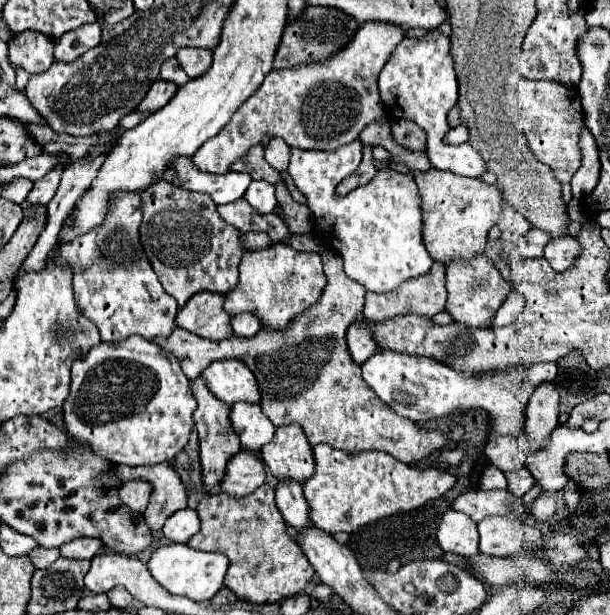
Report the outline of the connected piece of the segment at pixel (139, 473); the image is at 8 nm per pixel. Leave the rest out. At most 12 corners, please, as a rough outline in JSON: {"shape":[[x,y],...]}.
{"shape":[[118,465],[122,483],[146,479],[154,491],[144,513],[152,531],[186,509],[186,489],[170,465]]}

